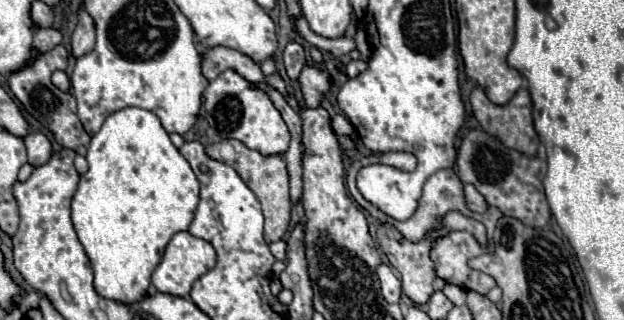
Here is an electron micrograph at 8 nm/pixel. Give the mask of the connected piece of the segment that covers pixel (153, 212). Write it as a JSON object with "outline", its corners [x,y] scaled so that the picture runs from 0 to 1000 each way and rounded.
{"outline":[[[199,338],[176,356],[160,413],[147,425],[138,500],[144,525],[128,550],[125,594],[115,619],[115,700],[147,819],[154,913],[167,931],[208,950],[237,913],[240,863],[272,744],[288,719],[301,719],[321,581],[298,494],[272,444],[253,363],[228,338]]]}

